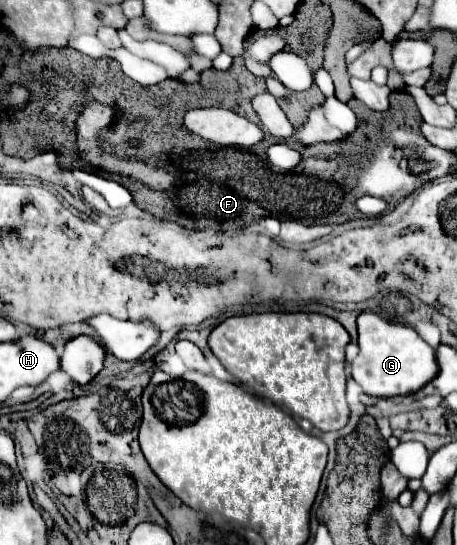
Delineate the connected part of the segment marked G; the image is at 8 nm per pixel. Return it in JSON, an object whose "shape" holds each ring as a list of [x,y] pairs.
{"shape":[[[362,312],[358,316],[358,344],[360,352],[350,364],[350,374],[368,396],[390,398],[414,394],[438,374],[434,348],[430,348],[414,328],[388,322],[374,312]]]}

